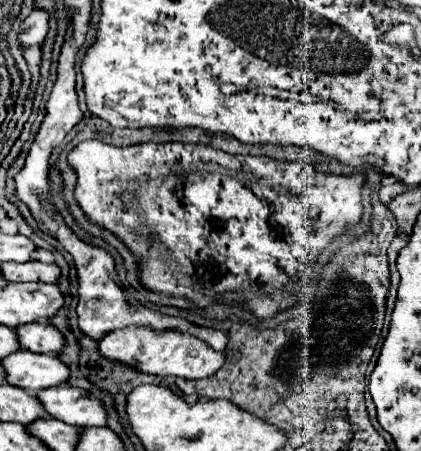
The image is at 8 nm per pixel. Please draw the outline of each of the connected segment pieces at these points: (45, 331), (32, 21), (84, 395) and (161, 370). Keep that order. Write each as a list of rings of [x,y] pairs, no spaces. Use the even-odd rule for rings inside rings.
[[[24,324],[24,328],[18,328],[18,340],[20,346],[32,352],[44,352],[58,356],[66,346],[66,336],[52,324]]]
[[[36,8],[24,22],[22,22],[22,30],[20,30],[20,42],[24,48],[32,46],[32,44],[42,44],[46,34],[50,30],[50,14],[42,8]]]
[[[62,384],[56,388],[46,388],[36,396],[42,400],[50,416],[66,424],[82,426],[82,428],[108,424],[108,412],[104,404],[88,390]]]
[[[126,326],[108,332],[100,340],[102,356],[110,360],[124,362],[148,374],[158,376],[182,376],[182,378],[206,378],[212,376],[220,364],[224,364],[226,354],[212,350],[204,340],[190,336],[180,330],[152,330],[150,326]]]

